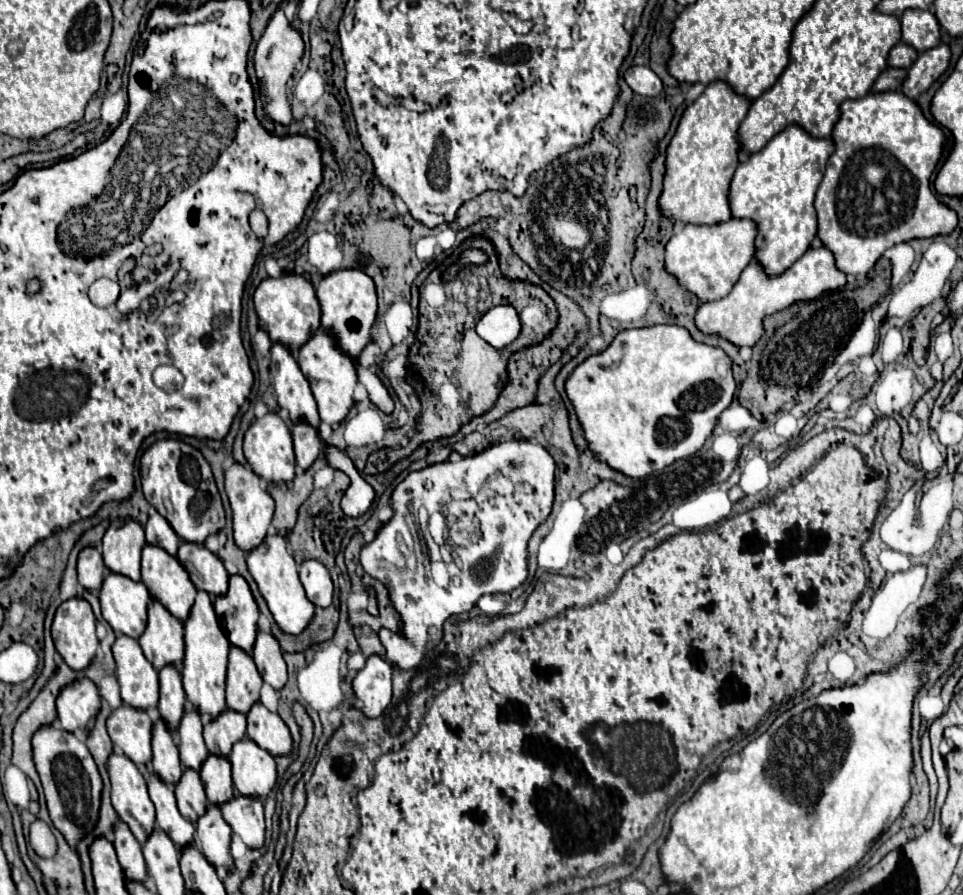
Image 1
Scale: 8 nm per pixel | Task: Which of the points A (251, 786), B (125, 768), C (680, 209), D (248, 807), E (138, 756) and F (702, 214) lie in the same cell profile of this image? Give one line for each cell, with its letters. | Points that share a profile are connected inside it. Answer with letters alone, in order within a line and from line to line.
A
B
C F
D
E

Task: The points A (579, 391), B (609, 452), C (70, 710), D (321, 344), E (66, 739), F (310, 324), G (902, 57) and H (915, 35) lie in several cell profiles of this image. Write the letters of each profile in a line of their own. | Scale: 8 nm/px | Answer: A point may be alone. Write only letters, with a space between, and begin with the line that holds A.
A B
C
D
E
F
G
H

